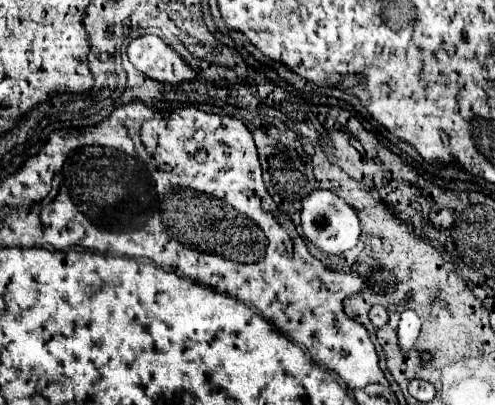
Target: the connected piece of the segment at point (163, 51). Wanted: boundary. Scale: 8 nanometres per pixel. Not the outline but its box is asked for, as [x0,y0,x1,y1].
[128,34,196,84]

